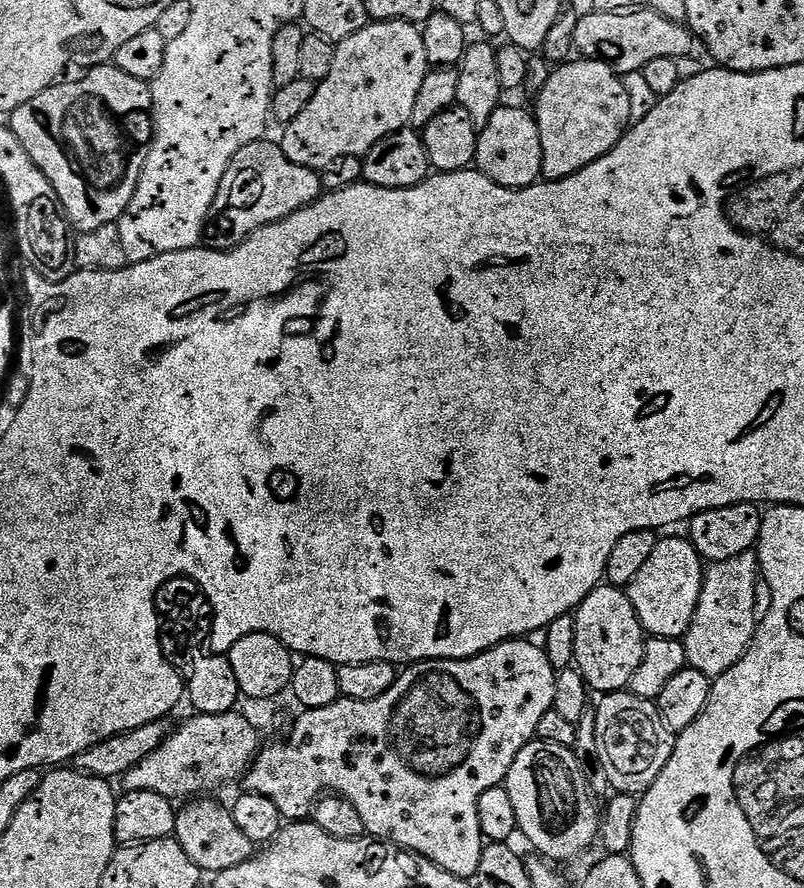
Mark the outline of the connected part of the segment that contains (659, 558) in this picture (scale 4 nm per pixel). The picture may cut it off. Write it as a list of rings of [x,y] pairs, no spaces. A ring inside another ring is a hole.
[[[680,536],[657,539],[650,559],[642,565],[641,572],[626,589],[638,614],[638,622],[649,637],[681,639],[688,633],[690,622],[694,622],[694,610],[698,610],[706,564],[692,541]]]

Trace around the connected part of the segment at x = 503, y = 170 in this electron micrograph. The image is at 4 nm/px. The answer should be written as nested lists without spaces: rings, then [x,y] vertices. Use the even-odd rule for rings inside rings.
[[[501,106],[490,114],[476,137],[475,167],[486,178],[507,188],[528,188],[542,176],[542,138],[538,134],[535,115],[524,108]]]

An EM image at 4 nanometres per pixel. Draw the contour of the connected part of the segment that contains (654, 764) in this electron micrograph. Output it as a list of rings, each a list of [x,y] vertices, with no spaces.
[[[625,690],[623,692],[610,692],[605,693],[599,700],[601,700],[598,706],[595,705],[595,730],[598,734],[598,746],[602,753],[602,762],[603,766],[606,769],[607,780],[609,787],[615,792],[622,792],[622,793],[630,793],[633,795],[642,794],[646,789],[649,788],[650,785],[653,784],[658,778],[658,774],[665,769],[666,764],[670,760],[670,755],[673,754],[673,748],[676,745],[675,733],[671,732],[669,728],[662,722],[661,714],[659,710],[657,710],[657,706],[655,701],[650,701],[643,699],[642,697],[638,697],[637,695],[633,694],[632,692]]]

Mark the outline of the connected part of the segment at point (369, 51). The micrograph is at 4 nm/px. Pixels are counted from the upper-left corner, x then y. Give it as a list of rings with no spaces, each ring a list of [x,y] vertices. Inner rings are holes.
[[[409,20],[369,22],[362,30],[358,30],[358,34],[350,34],[350,38],[336,44],[330,74],[316,84],[314,98],[310,98],[306,110],[302,110],[302,114],[298,114],[298,118],[294,118],[294,122],[283,129],[284,137],[278,140],[280,149],[286,158],[290,158],[290,162],[317,170],[328,168],[330,162],[338,158],[362,158],[375,144],[382,142],[382,138],[411,125],[418,89],[429,70],[424,33],[417,25]]]

